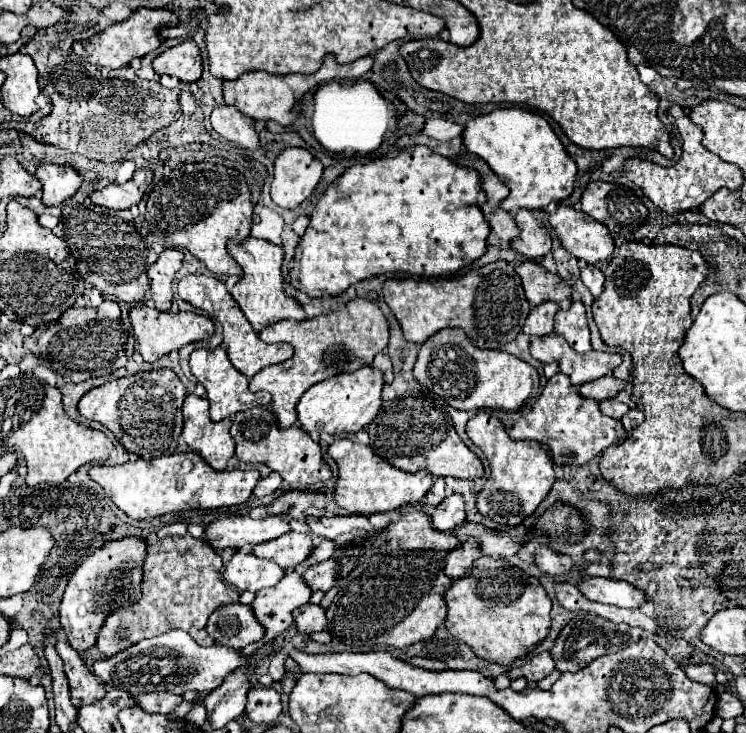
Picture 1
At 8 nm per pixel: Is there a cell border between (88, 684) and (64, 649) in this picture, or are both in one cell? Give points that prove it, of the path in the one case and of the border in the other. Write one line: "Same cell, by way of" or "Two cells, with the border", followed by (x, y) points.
Same cell, by way of (79, 671)

